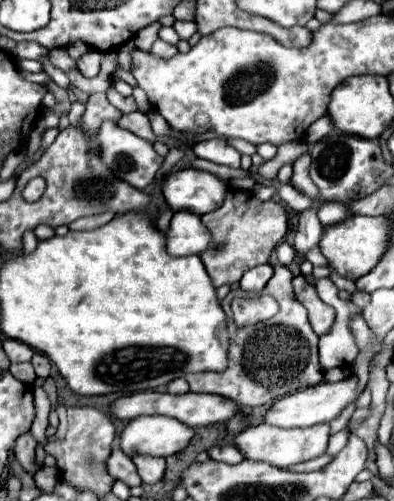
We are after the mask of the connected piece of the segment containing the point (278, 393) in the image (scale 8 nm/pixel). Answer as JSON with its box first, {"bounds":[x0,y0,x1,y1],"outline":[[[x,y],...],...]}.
{"bounds":[186,265,324,407],"outline":[[[276,265],[274,277],[260,293],[272,295],[278,301],[280,311],[272,319],[256,323],[252,327],[236,327],[234,323],[230,323],[232,317],[230,301],[238,295],[228,295],[226,299],[222,299],[222,309],[226,311],[228,331],[230,331],[228,369],[222,373],[204,371],[188,375],[186,381],[190,385],[190,391],[224,395],[226,399],[236,401],[240,407],[254,407],[254,405],[266,405],[296,389],[322,383],[324,371],[318,363],[318,335],[312,331],[308,323],[306,309],[294,297],[292,273],[288,271],[288,267]]]}

